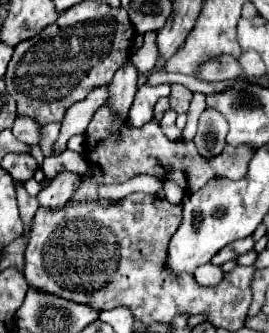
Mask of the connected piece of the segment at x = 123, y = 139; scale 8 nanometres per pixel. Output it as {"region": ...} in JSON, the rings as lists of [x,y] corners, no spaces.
{"region":[[[99,107],[97,113],[93,115],[85,135],[87,135],[87,147],[93,151],[97,149],[101,153],[101,161],[105,161],[105,167],[93,163],[91,165],[91,173],[85,175],[85,183],[81,183],[81,191],[77,191],[77,195],[73,195],[73,199],[95,199],[97,197],[97,187],[99,185],[109,185],[109,183],[123,183],[135,175],[153,175],[159,181],[175,181],[177,185],[181,185],[183,189],[201,189],[211,177],[213,171],[217,171],[217,175],[225,175],[227,179],[243,179],[247,175],[247,165],[253,157],[253,151],[249,151],[249,147],[225,147],[223,155],[219,155],[217,159],[213,159],[213,163],[205,163],[205,159],[201,159],[201,155],[197,155],[197,147],[193,147],[193,141],[169,141],[159,123],[155,119],[151,119],[149,123],[145,123],[143,127],[131,127],[127,121],[117,119],[115,123],[109,121],[113,119],[111,111]]]}

